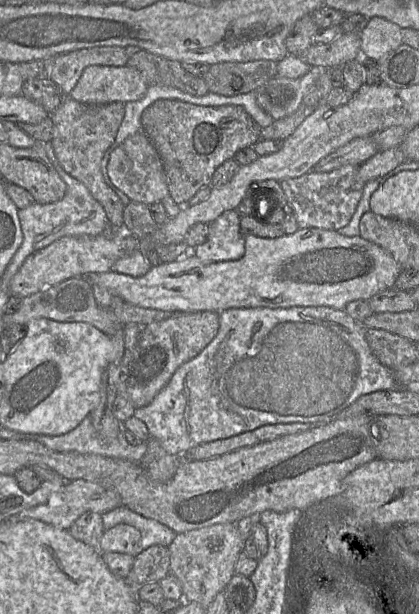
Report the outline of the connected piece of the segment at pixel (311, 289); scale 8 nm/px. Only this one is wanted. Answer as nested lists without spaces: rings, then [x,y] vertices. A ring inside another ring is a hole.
[[[308,227],[298,228],[298,230],[292,234],[284,234],[276,238],[263,238],[254,235],[245,235],[244,255],[238,260],[220,262],[202,261],[195,257],[193,254],[191,254],[190,250],[189,254],[178,260],[169,263],[161,263],[155,267],[151,267],[151,269],[145,275],[140,277],[132,277],[126,274],[117,273],[112,270],[108,272],[82,275],[78,277],[85,277],[91,285],[99,285],[110,290],[112,293],[119,296],[126,303],[143,308],[167,311],[173,314],[183,314],[200,311],[214,311],[220,313],[221,311],[229,308],[288,308],[294,306],[328,306],[342,310],[350,301],[368,300],[378,292],[393,287],[401,270],[401,266],[393,258],[390,252],[368,240],[365,240],[361,236],[348,237],[341,235],[337,231]]]

